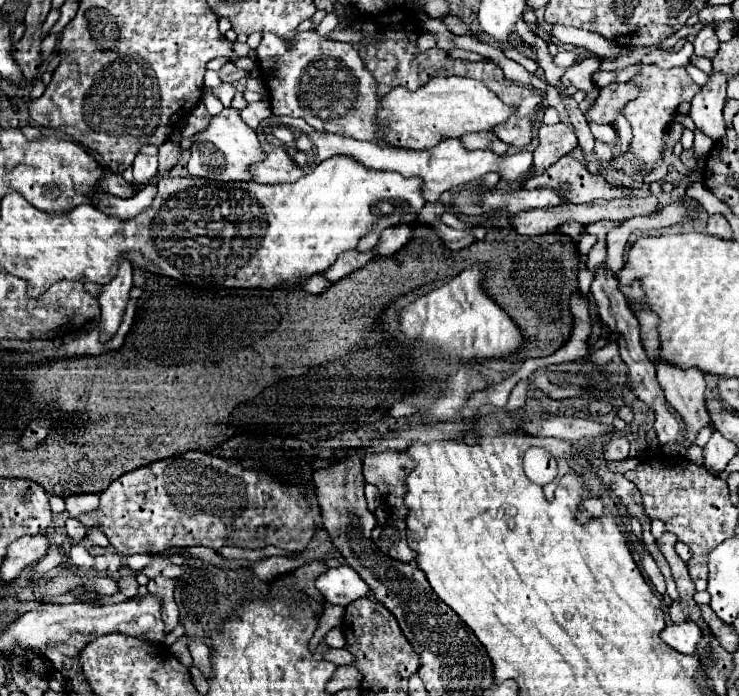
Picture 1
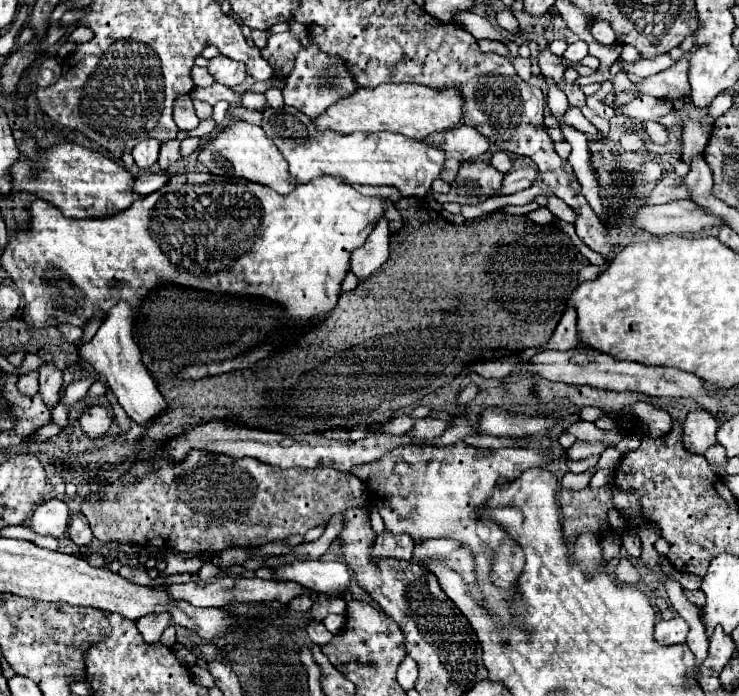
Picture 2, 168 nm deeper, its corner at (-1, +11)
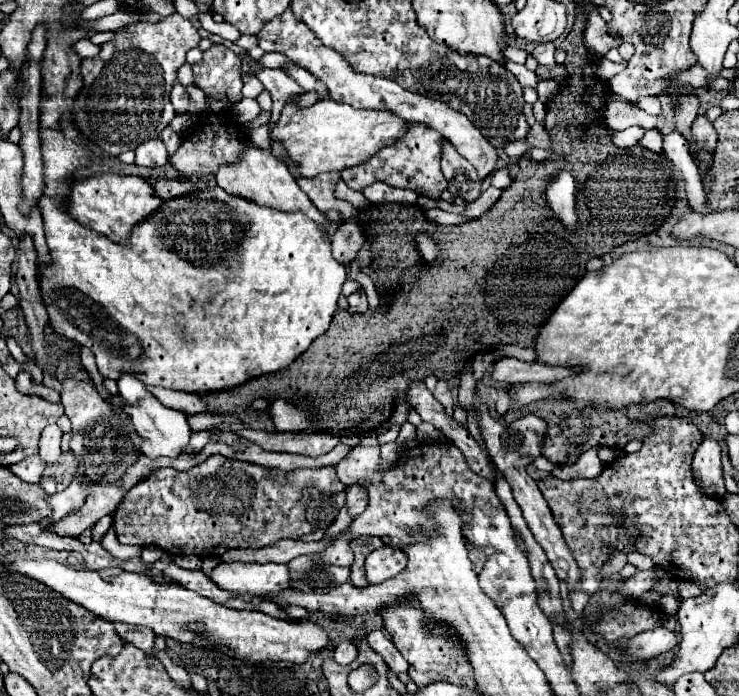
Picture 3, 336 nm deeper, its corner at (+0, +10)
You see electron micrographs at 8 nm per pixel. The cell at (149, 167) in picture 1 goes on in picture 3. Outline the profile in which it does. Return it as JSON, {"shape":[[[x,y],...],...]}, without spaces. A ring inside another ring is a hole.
{"shape":[[[151,139],[135,149],[135,165],[159,167],[167,163],[167,151],[161,139]]]}

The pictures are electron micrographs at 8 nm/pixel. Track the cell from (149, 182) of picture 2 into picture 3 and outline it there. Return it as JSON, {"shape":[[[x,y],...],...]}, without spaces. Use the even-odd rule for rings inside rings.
{"shape":[[[157,179],[153,183],[153,189],[155,189],[155,195],[157,197],[169,199],[169,197],[177,197],[177,195],[191,193],[197,187],[191,181],[187,181],[187,179]]]}

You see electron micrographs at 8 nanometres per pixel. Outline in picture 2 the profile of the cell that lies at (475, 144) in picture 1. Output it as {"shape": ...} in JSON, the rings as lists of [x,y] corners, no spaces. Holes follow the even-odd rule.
{"shape":[[[466,124],[448,132],[436,132],[424,140],[432,140],[432,144],[440,144],[440,148],[444,148],[446,164],[440,174],[444,182],[452,182],[455,179],[462,162],[474,160],[490,148],[488,138],[480,136],[476,128],[470,128]]]}

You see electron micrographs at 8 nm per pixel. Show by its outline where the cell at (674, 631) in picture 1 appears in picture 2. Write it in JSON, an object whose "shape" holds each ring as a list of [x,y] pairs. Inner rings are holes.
{"shape":[[[672,618],[672,620],[658,620],[654,626],[654,640],[664,646],[672,644],[684,644],[688,636],[688,624],[682,618]]]}

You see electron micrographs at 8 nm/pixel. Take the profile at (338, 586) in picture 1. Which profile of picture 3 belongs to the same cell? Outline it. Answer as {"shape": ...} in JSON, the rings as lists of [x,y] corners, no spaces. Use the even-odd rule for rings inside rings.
{"shape":[[[219,563],[211,581],[239,595],[259,595],[291,587],[291,571],[287,563]]]}

